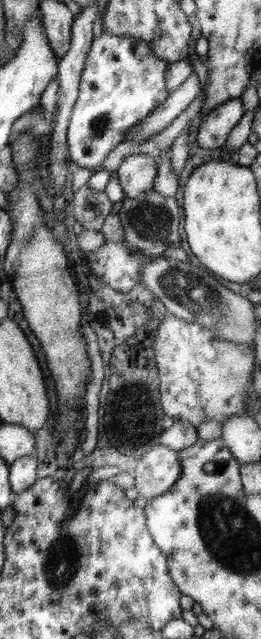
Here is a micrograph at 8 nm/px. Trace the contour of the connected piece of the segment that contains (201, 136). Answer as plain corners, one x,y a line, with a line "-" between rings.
240,98
229,99
210,110
197,131
197,143
204,149
222,149
227,137
242,119
245,109

